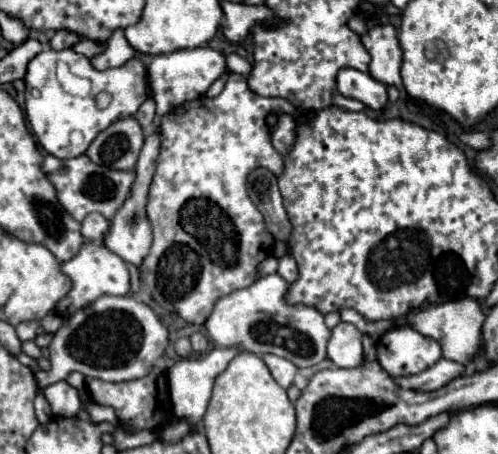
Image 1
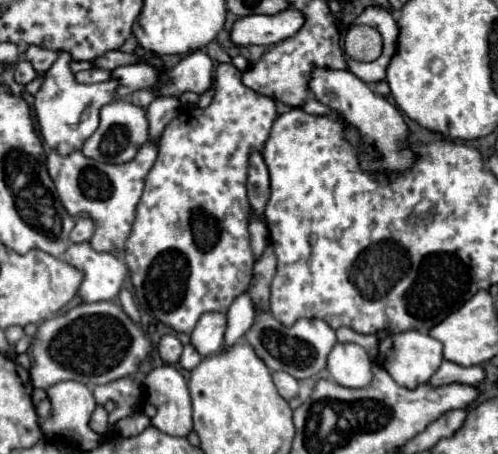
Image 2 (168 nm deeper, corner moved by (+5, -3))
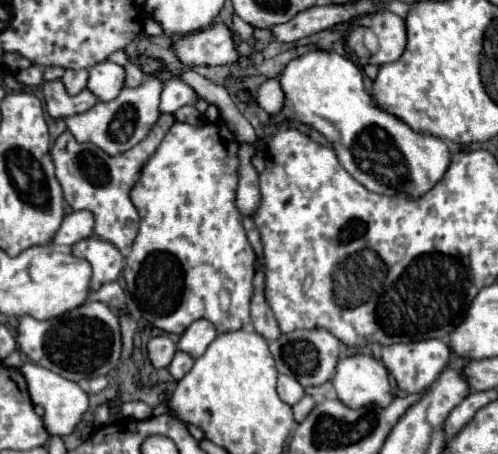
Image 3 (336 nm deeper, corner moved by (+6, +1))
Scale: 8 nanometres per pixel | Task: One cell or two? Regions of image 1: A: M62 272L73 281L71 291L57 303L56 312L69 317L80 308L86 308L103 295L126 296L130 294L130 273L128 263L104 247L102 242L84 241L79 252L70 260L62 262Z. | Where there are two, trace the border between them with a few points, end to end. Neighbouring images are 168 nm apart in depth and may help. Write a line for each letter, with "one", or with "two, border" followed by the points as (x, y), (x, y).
A: one

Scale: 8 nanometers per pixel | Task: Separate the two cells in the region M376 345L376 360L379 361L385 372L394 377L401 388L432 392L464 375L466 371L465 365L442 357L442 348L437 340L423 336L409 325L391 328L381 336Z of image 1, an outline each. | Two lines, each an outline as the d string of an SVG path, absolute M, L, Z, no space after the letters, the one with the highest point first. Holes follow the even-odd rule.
M409 325L391 328L376 345L376 360L391 377L419 374L442 357L437 340L423 336Z
M441 357L435 365L413 376L394 377L401 388L418 390L419 392L432 392L439 390L451 380L464 375L466 367L463 364Z

